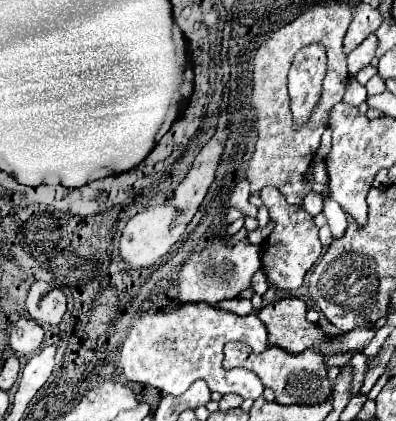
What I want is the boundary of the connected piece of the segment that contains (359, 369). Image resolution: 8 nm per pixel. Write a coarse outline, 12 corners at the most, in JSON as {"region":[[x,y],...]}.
{"region":[[358,354],[348,362],[352,366],[352,394],[360,390],[366,374],[366,358]]}

